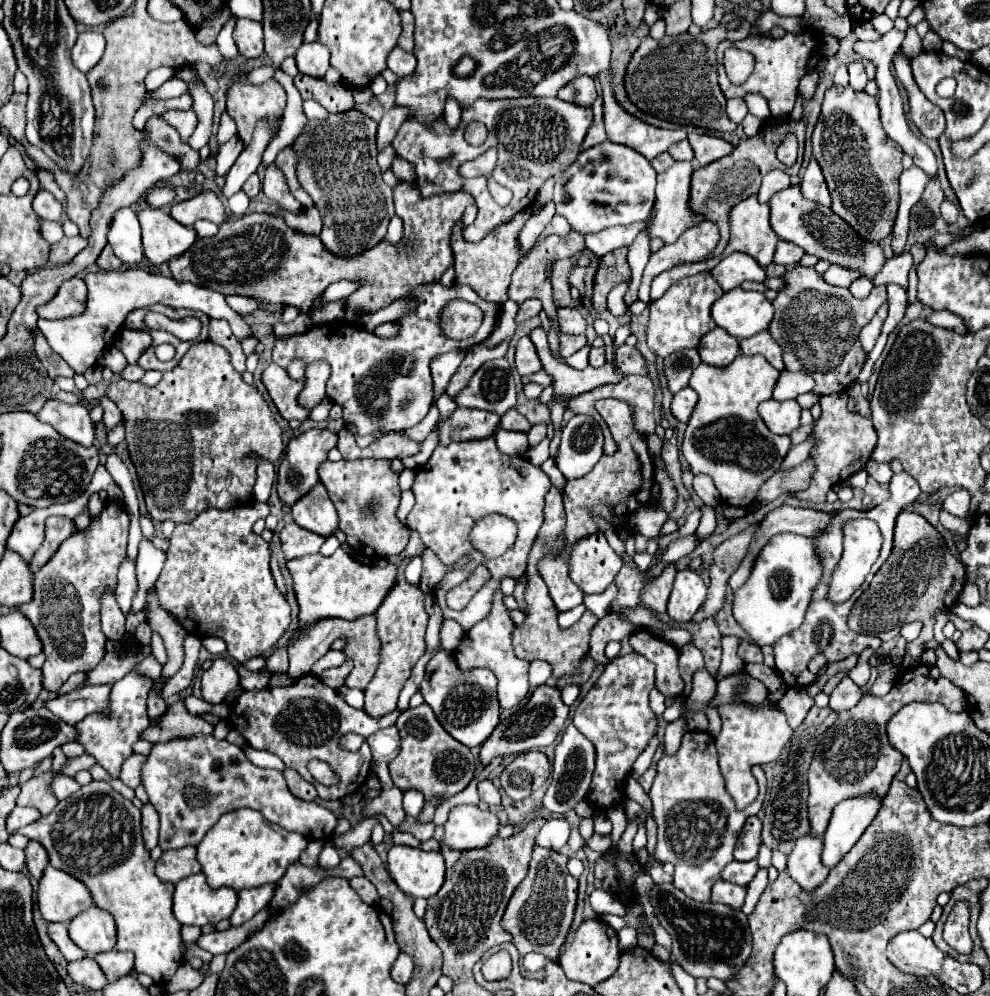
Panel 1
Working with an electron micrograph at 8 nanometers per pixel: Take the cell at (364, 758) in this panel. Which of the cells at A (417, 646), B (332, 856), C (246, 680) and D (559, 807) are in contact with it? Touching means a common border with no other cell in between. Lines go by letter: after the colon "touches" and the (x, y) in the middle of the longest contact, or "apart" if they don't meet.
A: touches (379, 716)
B: apart
C: touches (255, 689)
D: apart

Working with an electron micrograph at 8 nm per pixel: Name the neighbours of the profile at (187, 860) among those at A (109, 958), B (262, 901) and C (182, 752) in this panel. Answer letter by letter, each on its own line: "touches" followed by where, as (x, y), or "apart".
A: apart
B: apart
C: touches (179, 848)

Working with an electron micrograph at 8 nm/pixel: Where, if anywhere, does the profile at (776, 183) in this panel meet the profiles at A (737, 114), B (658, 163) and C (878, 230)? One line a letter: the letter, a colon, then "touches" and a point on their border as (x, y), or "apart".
A: apart
B: apart
C: apart

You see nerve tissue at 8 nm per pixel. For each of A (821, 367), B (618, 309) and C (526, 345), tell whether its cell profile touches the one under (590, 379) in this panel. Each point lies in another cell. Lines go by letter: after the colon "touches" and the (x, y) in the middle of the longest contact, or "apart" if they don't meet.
A: apart
B: apart
C: touches (536, 351)

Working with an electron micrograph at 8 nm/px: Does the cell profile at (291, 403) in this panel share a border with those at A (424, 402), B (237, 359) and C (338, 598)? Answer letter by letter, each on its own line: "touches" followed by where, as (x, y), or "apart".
A: touches (278, 365)
B: apart
C: apart

